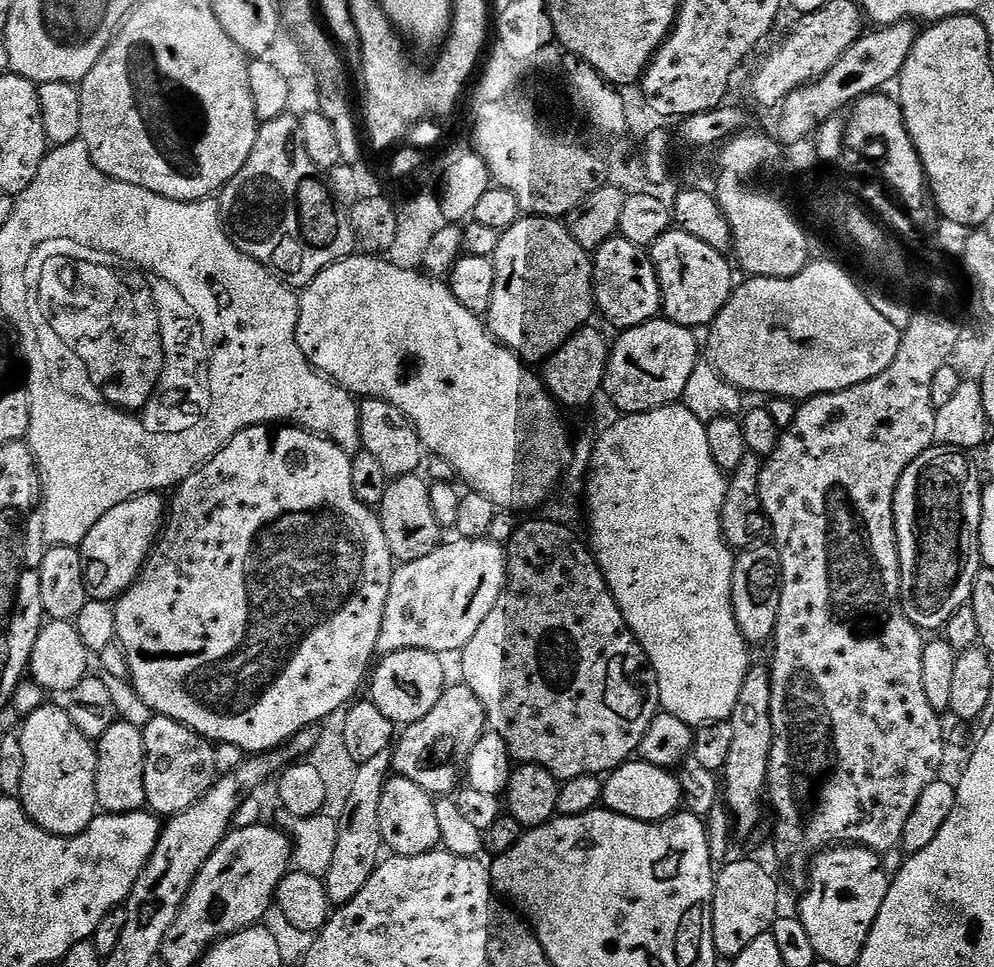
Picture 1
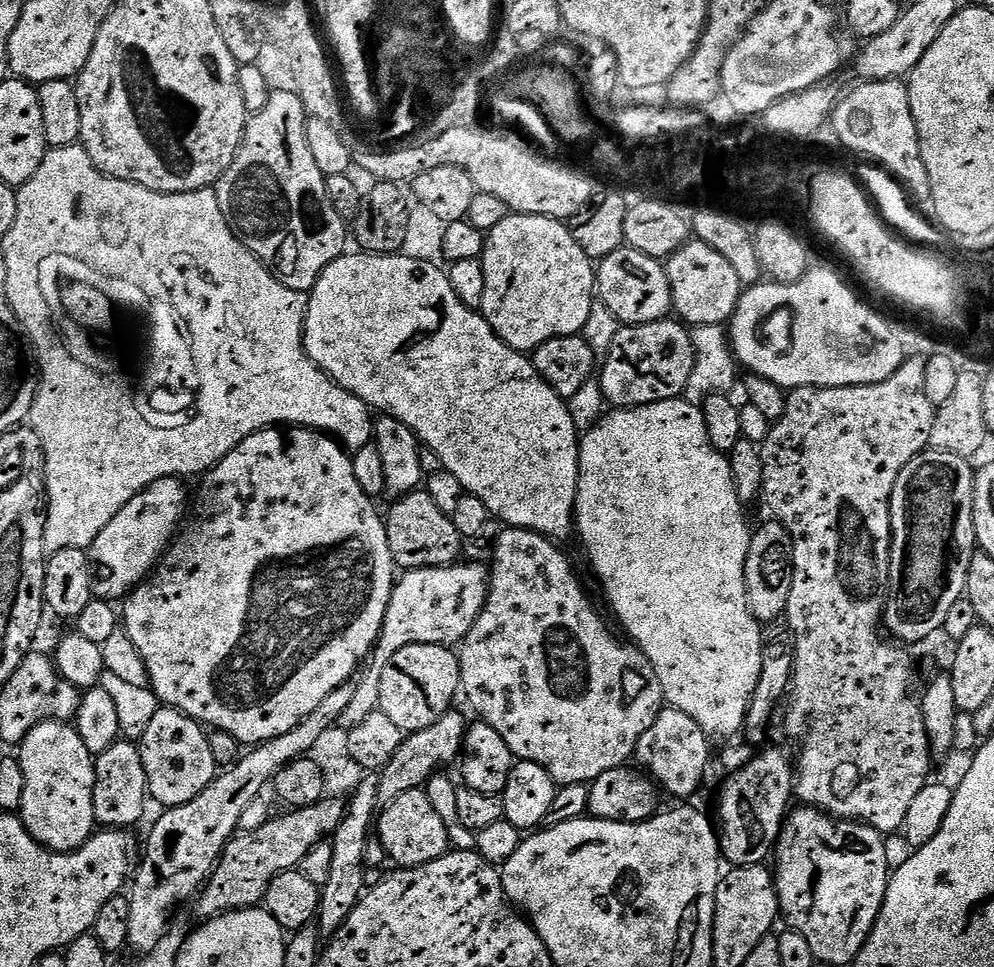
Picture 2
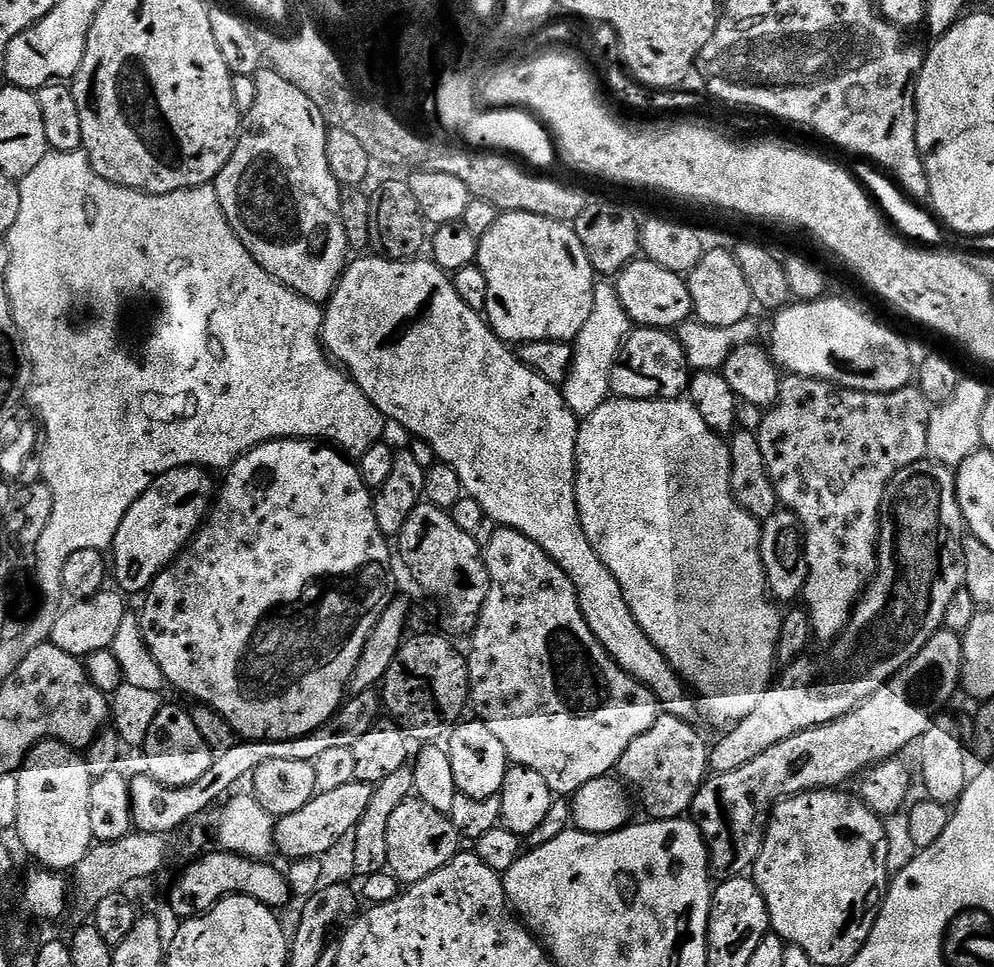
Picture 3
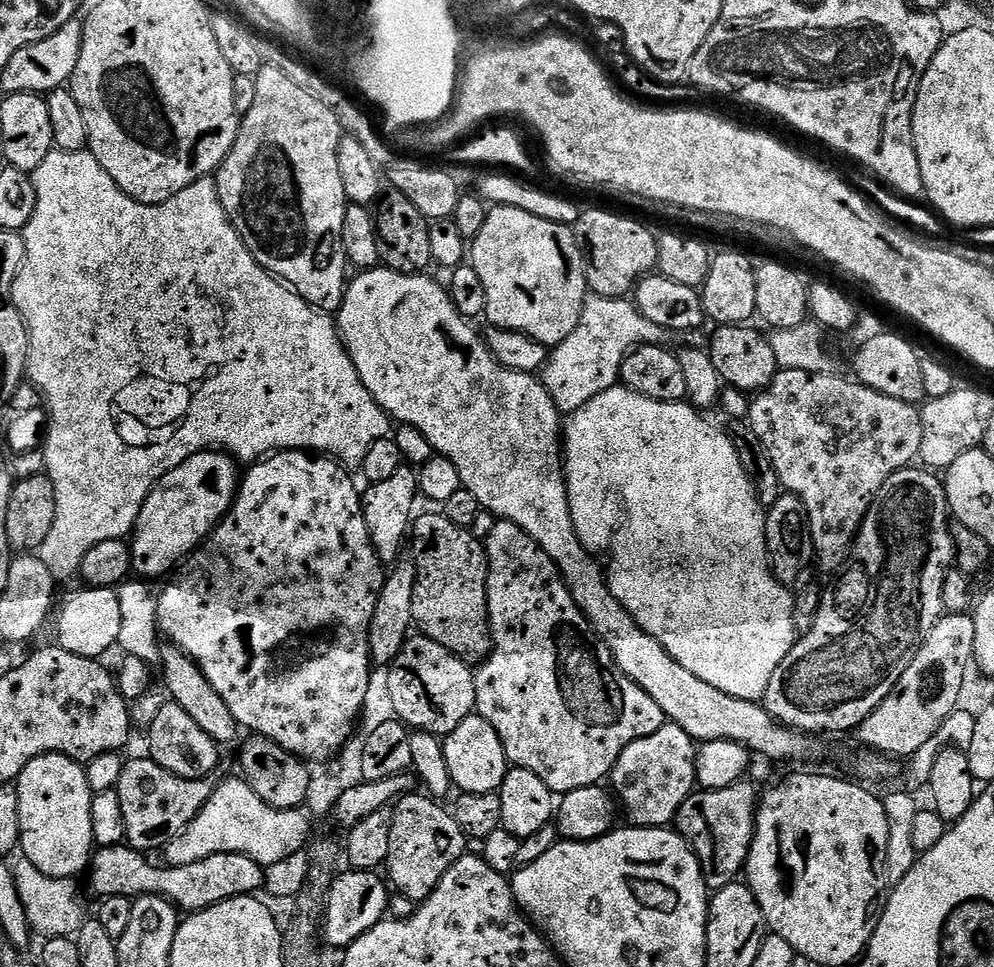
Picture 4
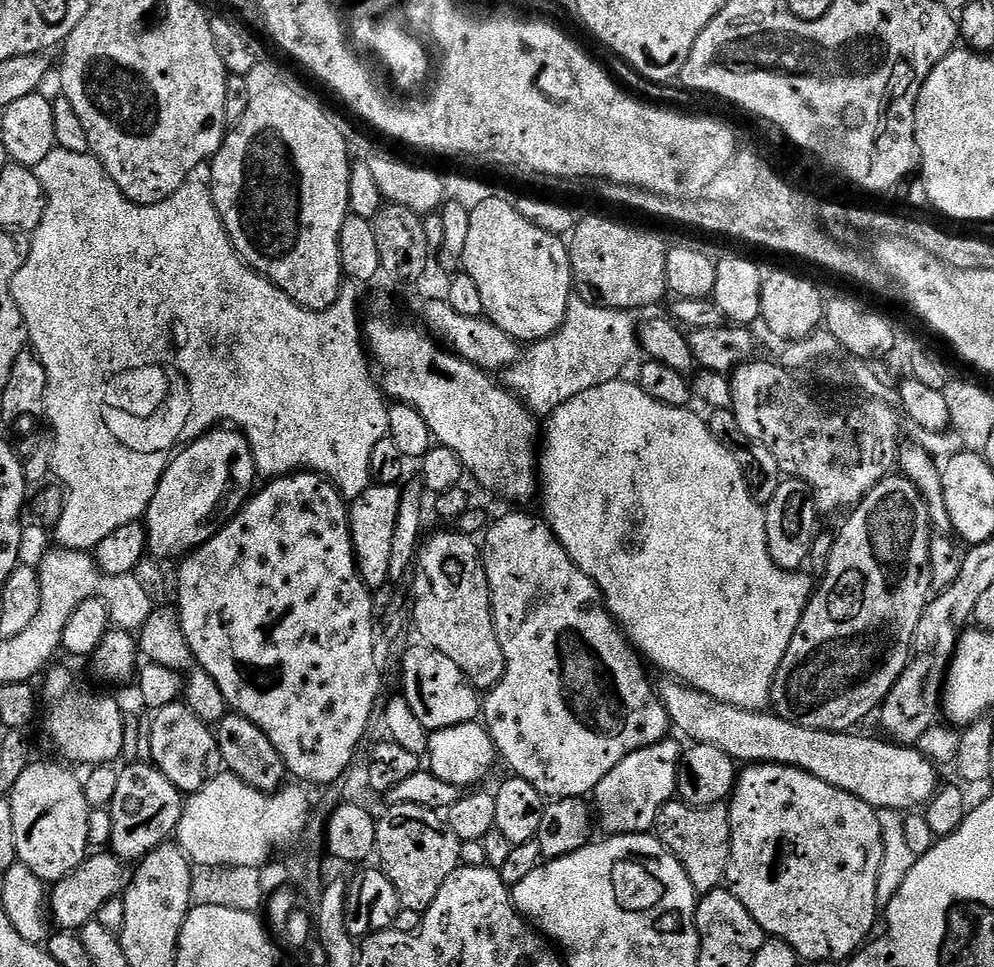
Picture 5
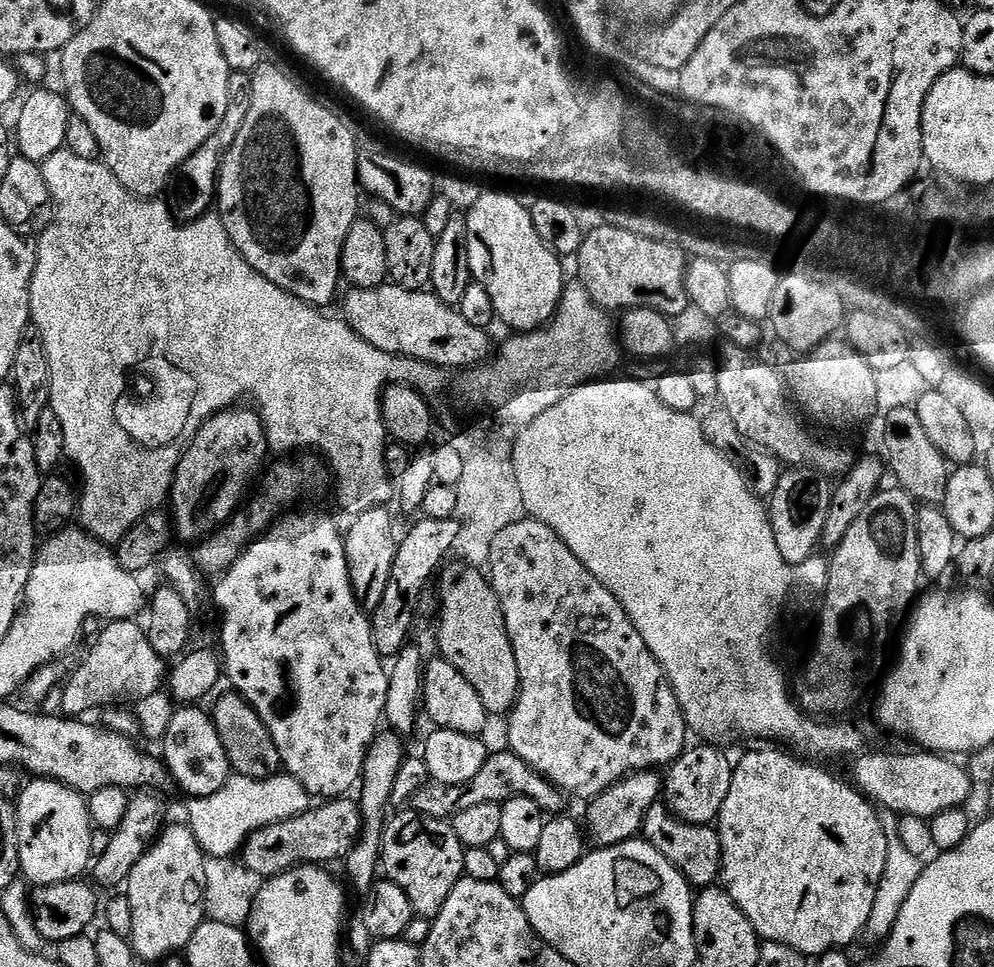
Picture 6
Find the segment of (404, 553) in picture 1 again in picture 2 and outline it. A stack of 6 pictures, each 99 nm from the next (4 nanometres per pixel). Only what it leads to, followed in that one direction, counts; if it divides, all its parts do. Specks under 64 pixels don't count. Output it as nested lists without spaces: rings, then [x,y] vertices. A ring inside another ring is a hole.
[[[417,490],[397,499],[392,509],[386,512],[384,529],[390,542],[390,554],[397,569],[434,568],[440,565],[453,565],[461,559],[460,544],[462,538],[458,530],[454,530],[451,515],[438,506],[430,498],[426,490]]]

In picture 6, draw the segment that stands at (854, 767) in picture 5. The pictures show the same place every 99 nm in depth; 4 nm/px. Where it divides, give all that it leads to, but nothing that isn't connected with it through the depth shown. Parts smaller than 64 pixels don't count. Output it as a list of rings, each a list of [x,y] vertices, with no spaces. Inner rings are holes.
[[[912,750],[916,752],[868,752],[865,756],[857,755],[856,780],[854,784],[857,789],[873,805],[881,808],[889,808],[900,813],[901,817],[919,816],[921,820],[932,821],[935,816],[943,812],[954,812],[965,807],[964,803],[972,796],[974,783],[969,776],[967,767],[955,764],[955,759],[944,754],[925,752],[923,750]]]

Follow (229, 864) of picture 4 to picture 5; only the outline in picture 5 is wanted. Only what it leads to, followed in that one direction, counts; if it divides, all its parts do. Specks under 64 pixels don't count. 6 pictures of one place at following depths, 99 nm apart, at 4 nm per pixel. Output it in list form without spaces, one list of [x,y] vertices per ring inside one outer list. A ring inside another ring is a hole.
[[[100,850],[89,855],[70,875],[51,885],[50,916],[55,927],[65,932],[76,932],[84,928],[90,921],[99,917],[100,911],[111,900],[123,897],[129,883],[129,865],[111,851]]]

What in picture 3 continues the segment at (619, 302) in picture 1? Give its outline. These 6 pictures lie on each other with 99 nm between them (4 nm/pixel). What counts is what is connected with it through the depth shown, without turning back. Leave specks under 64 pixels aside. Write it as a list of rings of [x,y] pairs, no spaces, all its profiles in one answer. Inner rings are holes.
[[[647,258],[631,260],[615,277],[616,293],[633,325],[641,328],[676,330],[693,315],[688,281]]]

